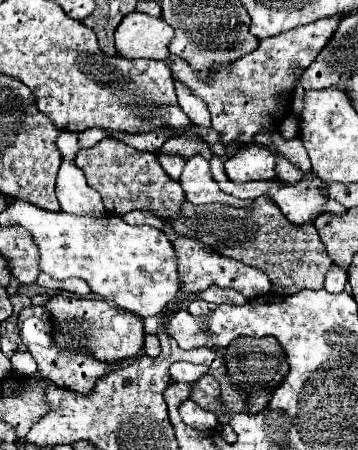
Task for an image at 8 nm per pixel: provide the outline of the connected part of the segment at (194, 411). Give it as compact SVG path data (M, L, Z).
M184 402L180 406L180 414L182 420L198 430L214 430L218 426L218 418L212 412L204 412L200 406L196 406L194 402Z

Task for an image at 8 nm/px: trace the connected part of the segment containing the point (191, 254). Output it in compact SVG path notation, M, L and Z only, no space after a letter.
M178 238L174 240L174 252L176 252L176 258L178 258L178 280L180 280L180 290L174 298L174 302L170 302L166 306L166 318L170 318L170 314L176 314L180 310L180 304L188 302L188 298L192 294L198 294L202 290L206 290L208 286L216 284L216 286L222 286L222 288L234 288L238 290L242 296L246 296L248 300L256 298L256 296L264 296L270 292L270 280L266 274L262 274L262 270L258 268L252 268L252 266L246 266L238 260L230 260L226 256L220 256L216 252L210 254L210 250L202 248L200 242L196 240L188 240L188 238Z

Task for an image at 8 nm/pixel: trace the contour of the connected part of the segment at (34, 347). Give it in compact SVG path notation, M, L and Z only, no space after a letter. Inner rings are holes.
M30 306L30 308L24 308L18 316L18 330L20 330L20 338L22 338L22 344L28 348L28 352L34 356L34 360L38 362L38 372L42 378L48 378L52 380L54 384L58 384L60 388L66 388L66 390L72 390L80 396L88 396L96 382L106 376L108 372L114 370L116 364L108 364L108 362L100 362L92 356L92 352L68 352L68 350L62 350L54 344L54 338L52 338L52 318L50 314L46 314L46 308L44 306Z

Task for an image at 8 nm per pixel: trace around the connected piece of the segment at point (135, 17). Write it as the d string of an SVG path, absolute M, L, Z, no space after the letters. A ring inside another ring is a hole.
M128 14L116 30L118 56L126 60L152 58L166 60L170 56L168 44L174 40L174 30L162 20L148 14Z

